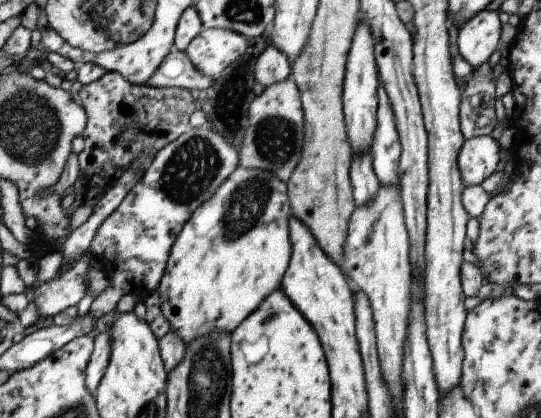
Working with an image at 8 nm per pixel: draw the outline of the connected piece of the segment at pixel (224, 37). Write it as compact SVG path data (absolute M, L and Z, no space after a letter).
M202 28L184 52L200 74L214 77L239 59L247 46L248 40L236 31Z

